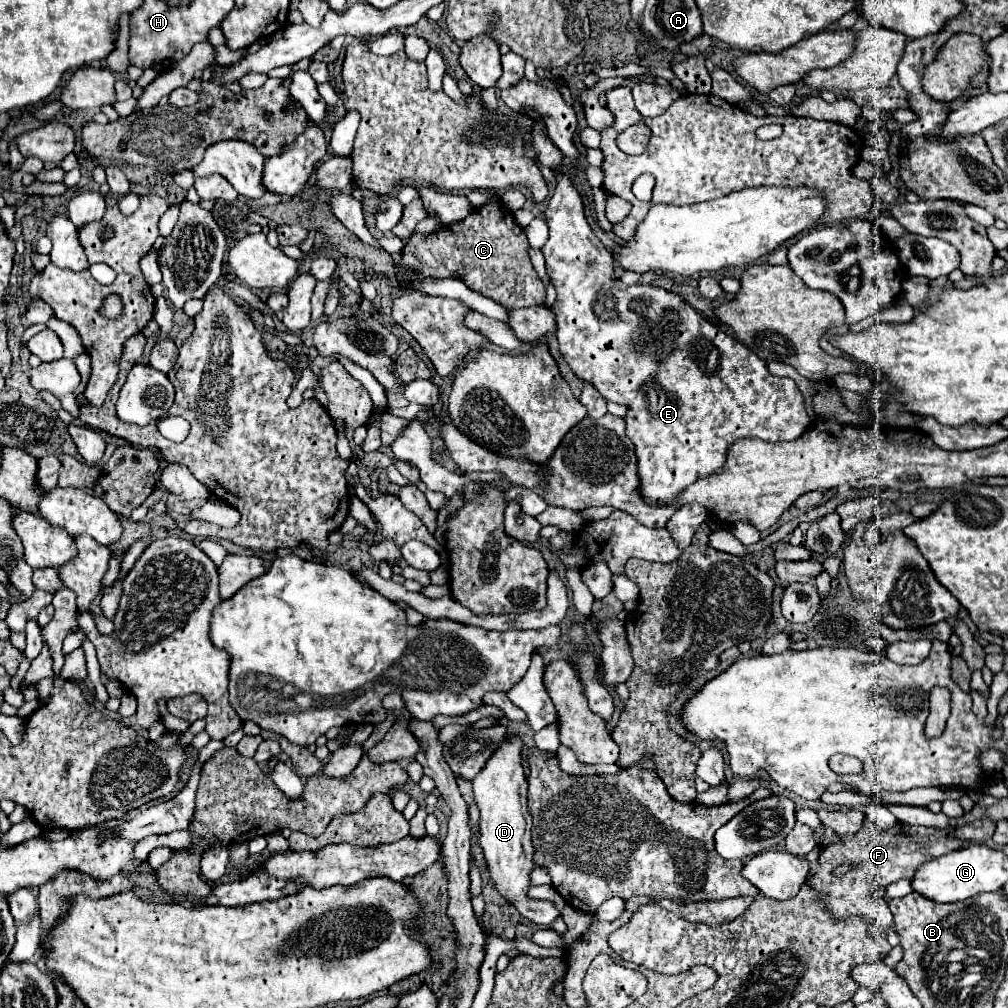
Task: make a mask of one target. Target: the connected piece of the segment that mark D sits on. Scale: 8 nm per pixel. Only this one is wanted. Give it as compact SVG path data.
M513 737L499 745L499 749L493 753L493 757L487 761L483 771L473 779L473 793L475 803L481 811L481 837L479 845L483 849L489 877L493 877L495 889L499 895L515 907L525 919L531 923L549 927L551 921L559 915L559 911L539 899L531 899L527 895L527 889L531 887L529 873L537 867L533 861L533 843L531 843L531 813L527 805L527 779L521 767L521 749L523 741Z

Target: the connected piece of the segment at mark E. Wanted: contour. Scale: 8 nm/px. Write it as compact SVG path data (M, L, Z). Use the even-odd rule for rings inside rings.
M523 109L521 115L533 123L533 151L535 161L541 167L549 167L557 175L555 193L545 209L545 221L549 225L549 241L543 245L547 261L547 273L557 289L557 301L553 311L557 315L557 339L561 353L573 373L597 387L597 391L619 405L627 407L625 423L627 437L635 445L639 489L645 505L665 507L671 505L689 485L701 477L719 473L725 467L725 453L733 441L745 437L757 437L761 441L793 441L807 427L811 419L805 409L805 397L793 379L773 377L767 363L761 361L749 347L741 345L735 337L711 325L701 313L697 313L681 295L655 285L625 285L611 275L613 253L597 239L587 223L583 197L575 189L569 175L563 173L563 153L545 135L545 117ZM649 337L649 341L641 341Z

